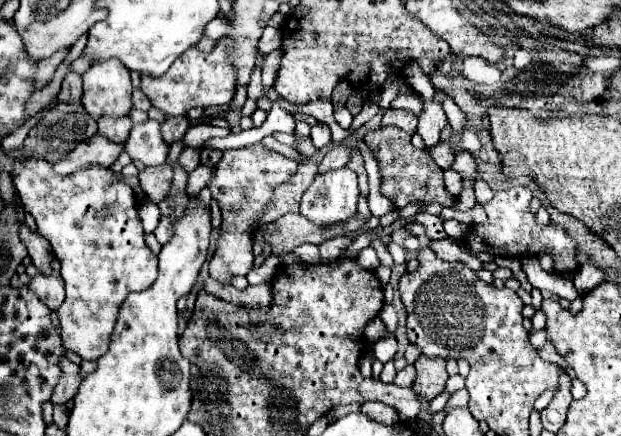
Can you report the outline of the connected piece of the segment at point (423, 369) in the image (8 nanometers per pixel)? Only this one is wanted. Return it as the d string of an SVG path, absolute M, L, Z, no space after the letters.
M419 356L415 368L417 368L417 380L413 384L415 394L419 394L425 400L433 400L437 394L443 392L445 382L449 378L445 370L445 360L427 360L425 356Z

